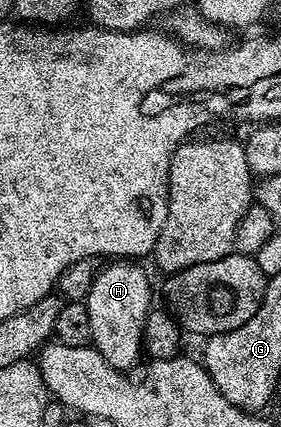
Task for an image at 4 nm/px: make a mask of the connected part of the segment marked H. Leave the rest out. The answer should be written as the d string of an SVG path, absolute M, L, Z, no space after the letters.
M128 258L105 263L96 273L86 301L93 330L92 344L106 363L121 370L132 370L128 368L134 367L140 360L140 352L142 356L145 351L144 327L154 307L152 284L136 264L139 263Z

